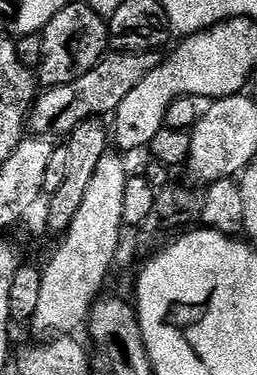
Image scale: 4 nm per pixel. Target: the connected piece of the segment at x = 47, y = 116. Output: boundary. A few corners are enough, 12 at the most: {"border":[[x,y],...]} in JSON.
{"border":[[115,53],[37,99],[37,117],[70,134],[112,113],[159,66]]}

